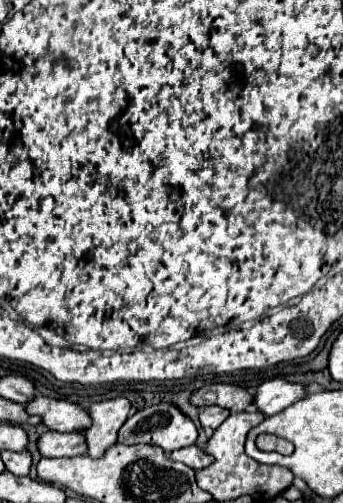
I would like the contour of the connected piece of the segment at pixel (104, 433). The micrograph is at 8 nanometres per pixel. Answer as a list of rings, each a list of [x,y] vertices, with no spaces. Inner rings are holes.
[[[125,397],[91,403],[87,407],[87,413],[93,421],[85,431],[87,453],[91,457],[101,457],[117,441],[117,431],[129,417],[129,409],[131,403]]]

